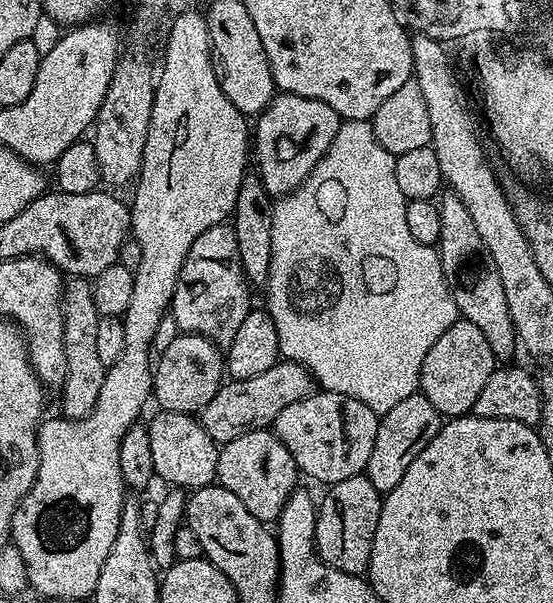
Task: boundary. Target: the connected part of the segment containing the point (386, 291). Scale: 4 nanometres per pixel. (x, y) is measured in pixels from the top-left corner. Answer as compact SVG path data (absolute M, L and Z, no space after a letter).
M347 119L340 125L328 153L324 153L316 169L312 169L310 176L295 191L281 196L275 202L272 213L272 265L268 269L266 293L269 296L264 307L270 312L276 325L279 356L283 360L307 367L321 390L364 401L364 405L368 405L368 409L376 413L393 409L399 401L404 401L404 397L415 395L419 390L424 357L428 356L436 339L443 336L444 331L460 318L456 301L452 301L452 293L446 284L437 250L428 245L420 245L420 241L413 239L412 232L408 230L408 220L404 218L407 202L404 193L400 193L400 184L396 181L396 157L388 153L388 149L384 149L380 141L376 141L373 122Z

